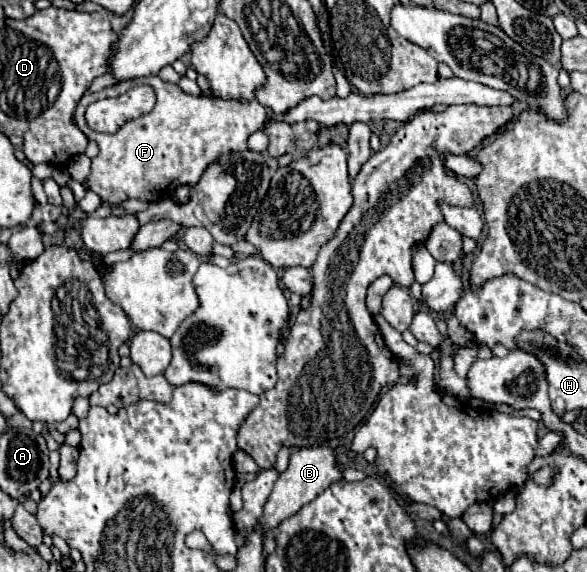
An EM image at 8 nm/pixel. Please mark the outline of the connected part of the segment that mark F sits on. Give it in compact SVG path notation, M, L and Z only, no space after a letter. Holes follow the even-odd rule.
M159 76L127 80L101 92L85 94L77 104L77 126L99 144L99 154L91 160L87 186L105 204L117 204L127 198L159 202L171 198L183 184L197 184L201 172L223 152L241 152L247 148L247 138L261 130L267 110L255 100L221 100L211 96L185 94L177 84L163 82ZM137 84L149 84L155 90L157 102L149 114L125 122L113 134L99 134L85 122L85 108L101 98L121 96Z

